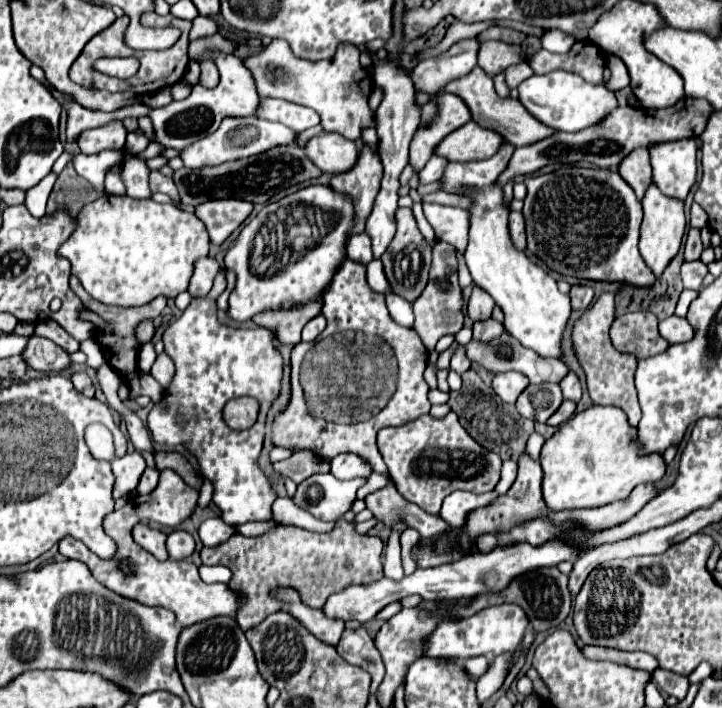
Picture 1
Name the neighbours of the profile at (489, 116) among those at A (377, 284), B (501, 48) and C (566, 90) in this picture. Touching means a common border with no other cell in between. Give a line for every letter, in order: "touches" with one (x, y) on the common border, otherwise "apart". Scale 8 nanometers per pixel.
A: apart
B: touches (485, 71)
C: touches (535, 117)

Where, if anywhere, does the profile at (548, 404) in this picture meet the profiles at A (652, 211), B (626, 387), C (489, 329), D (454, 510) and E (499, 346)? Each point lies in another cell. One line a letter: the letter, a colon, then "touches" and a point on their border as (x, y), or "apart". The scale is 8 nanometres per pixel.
A: apart
B: apart
C: apart
D: apart
E: touches (544, 382)

